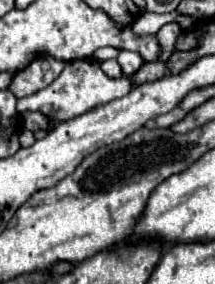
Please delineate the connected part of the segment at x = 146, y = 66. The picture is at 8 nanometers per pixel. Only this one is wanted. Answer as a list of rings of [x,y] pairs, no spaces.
[[[148,62],[142,64],[142,66],[131,76],[138,85],[145,82],[155,81],[165,76],[166,63],[165,62]]]

